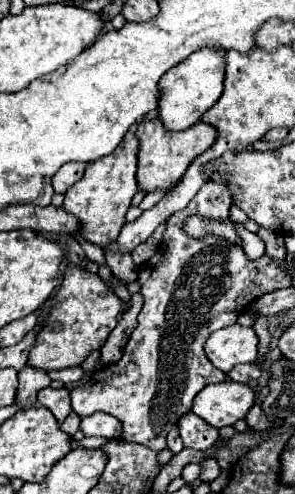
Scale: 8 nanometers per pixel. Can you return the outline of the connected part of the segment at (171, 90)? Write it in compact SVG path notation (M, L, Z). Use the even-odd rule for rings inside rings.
M204 46L198 52L190 54L190 58L180 64L174 66L170 72L164 74L162 82L160 82L160 120L164 124L166 130L170 132L180 132L190 128L192 124L196 124L202 114L212 108L218 98L222 96L222 86L224 86L224 70L226 70L226 50L220 48L212 48L212 46Z

